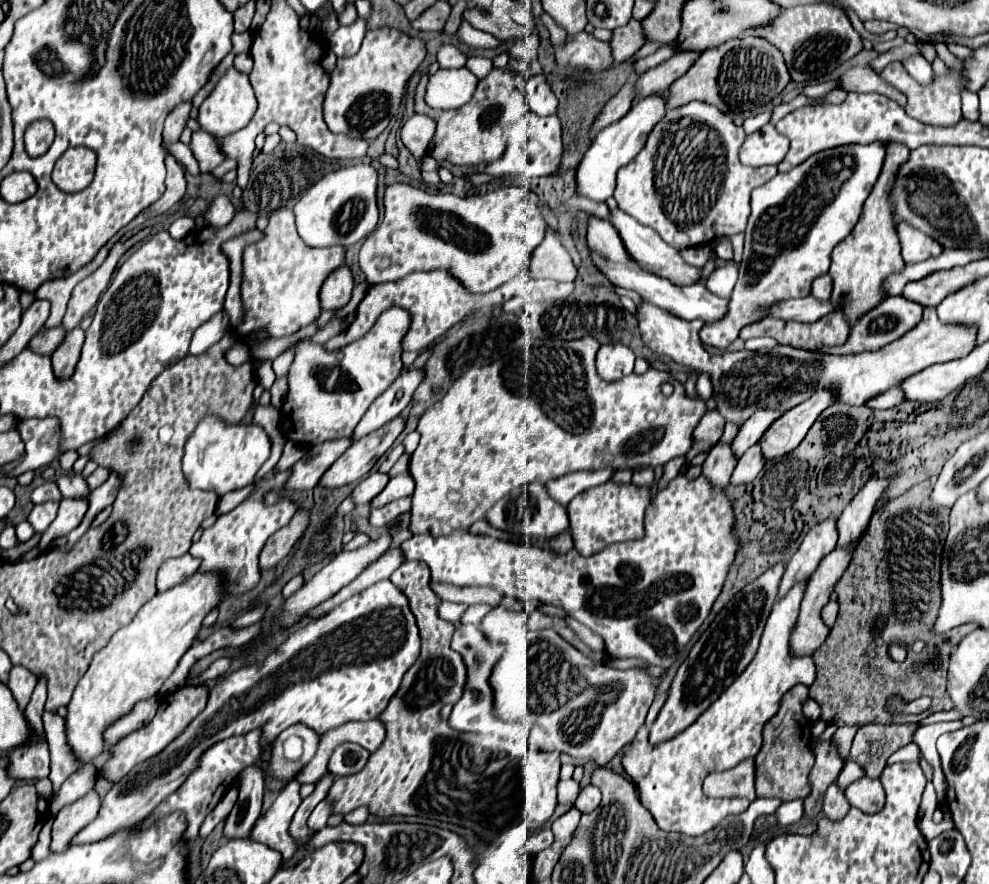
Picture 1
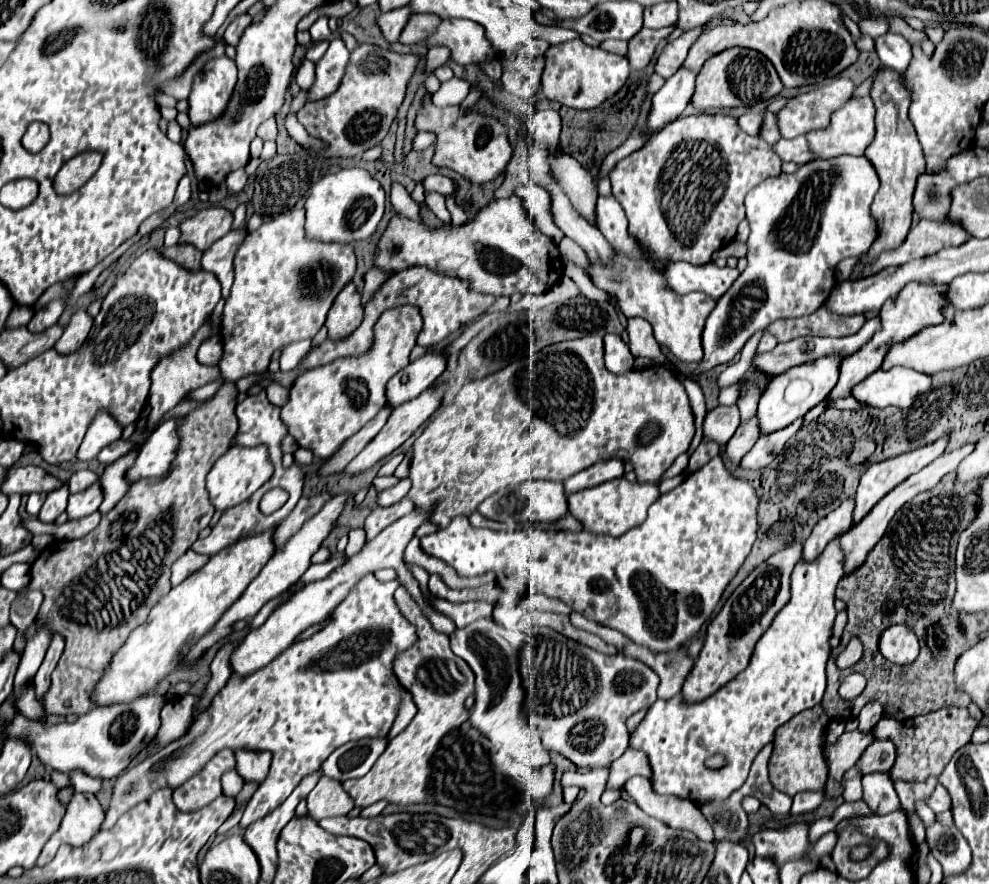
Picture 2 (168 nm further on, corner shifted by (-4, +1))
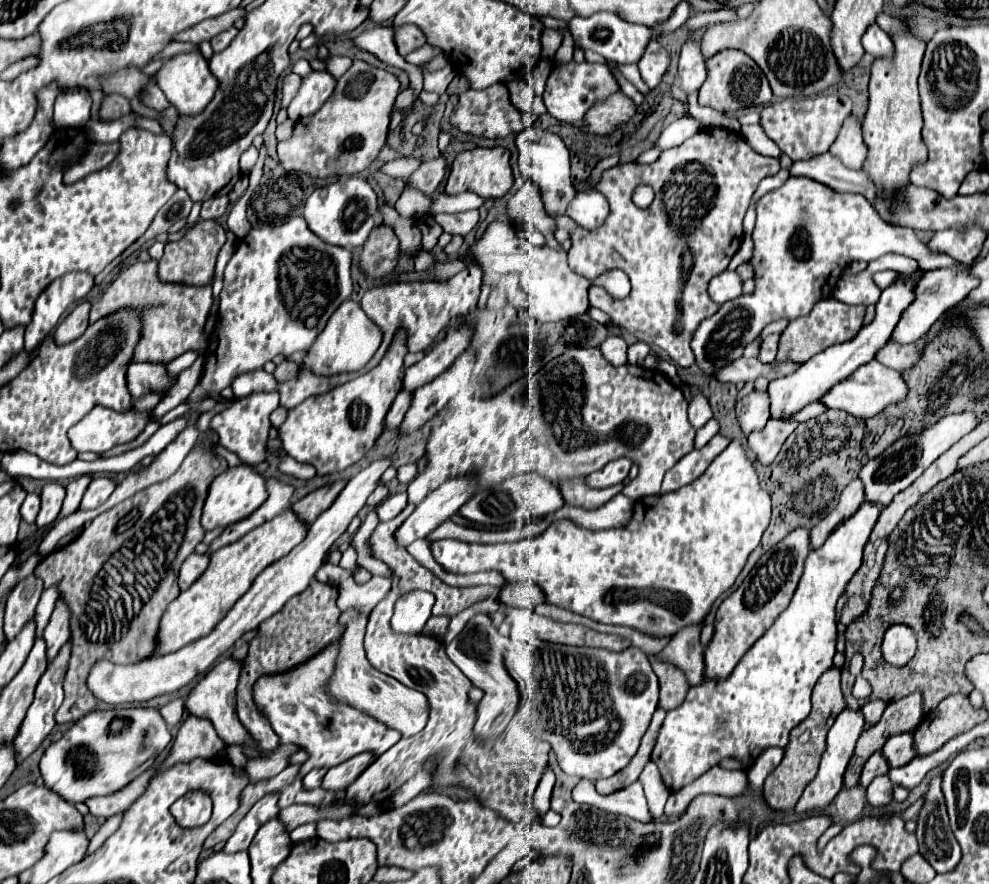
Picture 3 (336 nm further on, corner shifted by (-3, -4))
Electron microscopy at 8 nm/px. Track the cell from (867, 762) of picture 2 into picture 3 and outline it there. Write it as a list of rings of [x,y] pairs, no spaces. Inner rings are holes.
[[[913,731],[899,733],[899,735],[891,737],[883,745],[883,753],[889,759],[889,765],[891,767],[903,767],[903,765],[907,765],[917,755],[915,741],[913,741]]]

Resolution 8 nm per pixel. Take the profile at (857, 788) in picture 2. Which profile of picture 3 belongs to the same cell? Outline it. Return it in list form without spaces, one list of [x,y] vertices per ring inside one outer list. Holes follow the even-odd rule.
[[[877,751],[877,753],[873,753],[873,755],[867,759],[859,783],[861,783],[863,787],[867,787],[867,785],[873,781],[873,777],[877,777],[877,775],[887,775],[887,773],[889,773],[889,763],[887,763],[887,759],[883,757],[883,751]]]

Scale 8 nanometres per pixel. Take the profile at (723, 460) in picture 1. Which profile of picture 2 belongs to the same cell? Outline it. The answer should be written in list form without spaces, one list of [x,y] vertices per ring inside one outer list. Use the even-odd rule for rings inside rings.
[[[756,416],[750,420],[750,422],[742,422],[736,430],[736,434],[728,440],[728,444],[724,446],[724,452],[722,456],[728,460],[728,462],[739,464],[746,456],[746,452],[754,446],[754,442],[758,440],[760,432],[758,432],[758,422],[756,422]]]

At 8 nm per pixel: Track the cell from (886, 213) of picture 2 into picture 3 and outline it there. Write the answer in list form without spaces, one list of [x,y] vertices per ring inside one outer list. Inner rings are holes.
[[[911,27],[889,33],[895,53],[891,59],[879,57],[871,65],[869,81],[869,109],[863,121],[863,139],[867,145],[867,159],[863,171],[891,195],[895,189],[901,189],[909,183],[909,171],[915,163],[927,159],[927,147],[921,139],[921,107],[919,107],[919,89],[917,77],[921,71],[921,59],[925,53],[925,41],[917,39]]]

